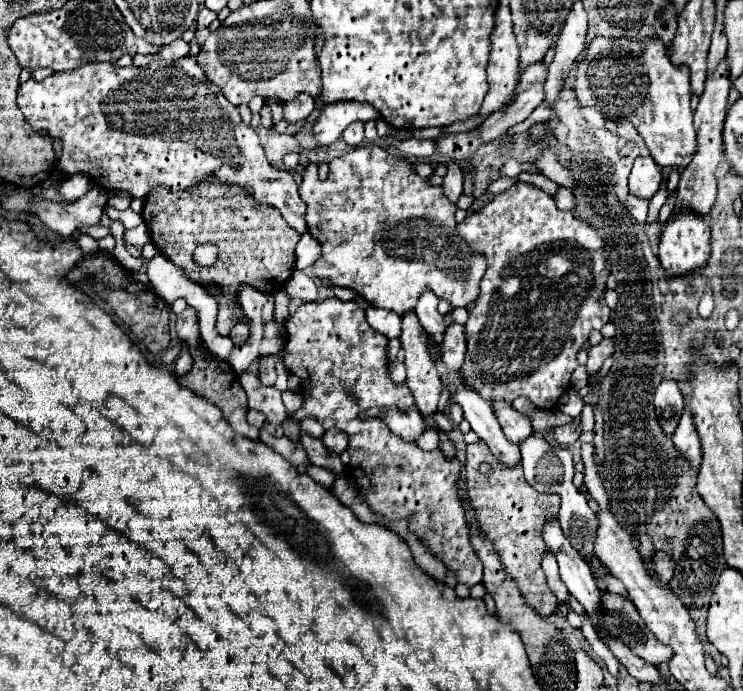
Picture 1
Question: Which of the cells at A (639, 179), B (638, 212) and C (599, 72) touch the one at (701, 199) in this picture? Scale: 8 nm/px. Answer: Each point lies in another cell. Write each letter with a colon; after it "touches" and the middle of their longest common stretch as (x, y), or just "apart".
A: apart
B: apart
C: touches (695, 140)

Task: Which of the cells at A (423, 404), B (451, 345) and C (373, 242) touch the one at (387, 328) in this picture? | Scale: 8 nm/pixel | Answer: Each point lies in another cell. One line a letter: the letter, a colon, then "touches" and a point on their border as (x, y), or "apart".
A: touches (401, 326)
B: apart
C: touches (387, 309)

